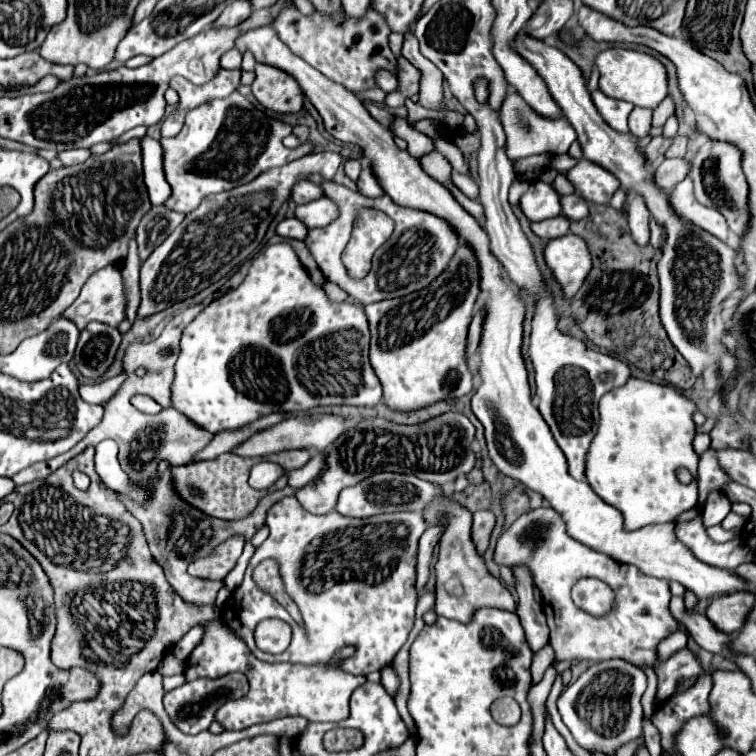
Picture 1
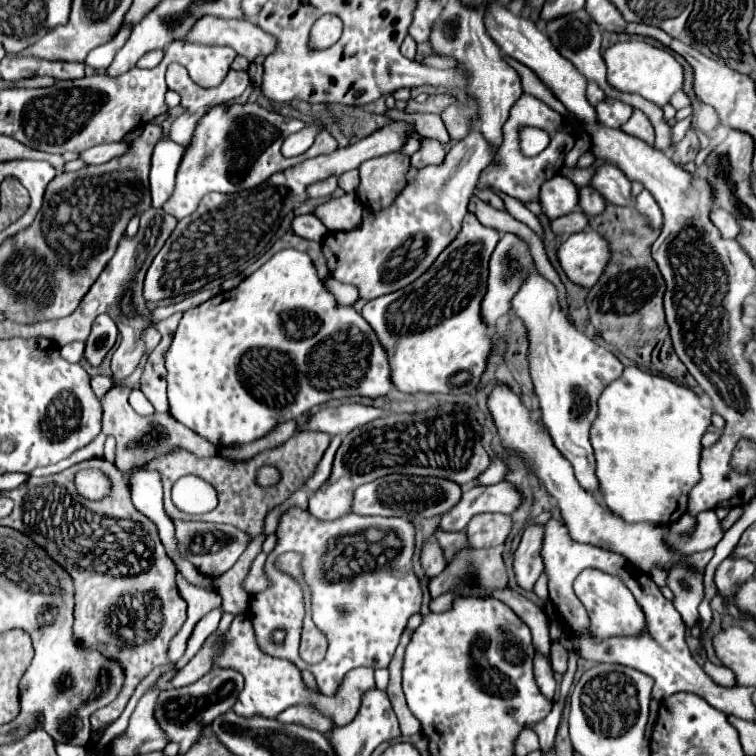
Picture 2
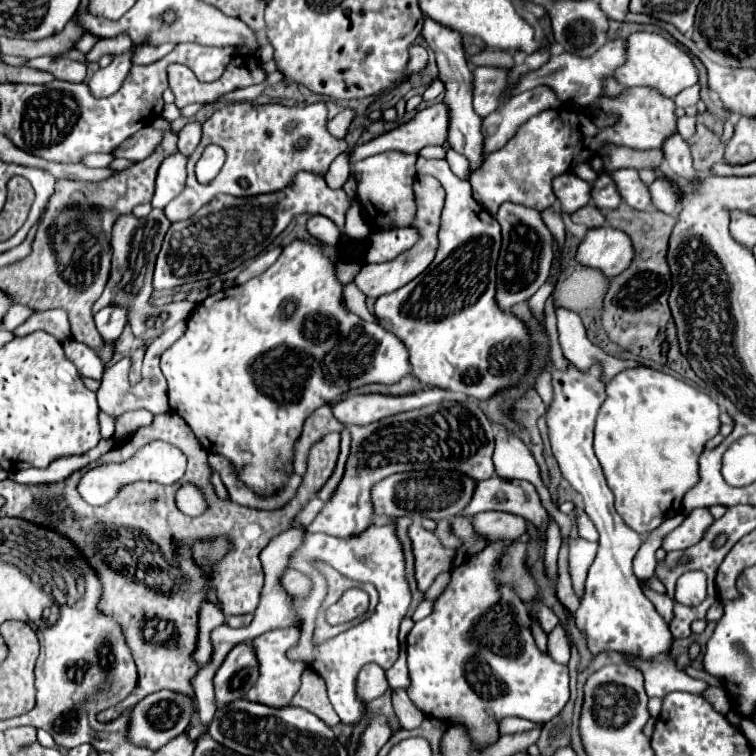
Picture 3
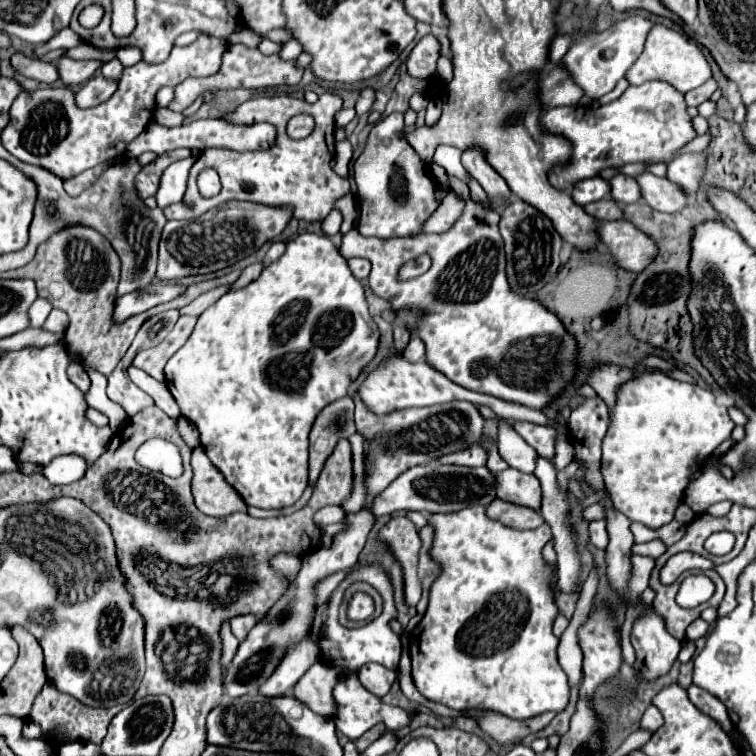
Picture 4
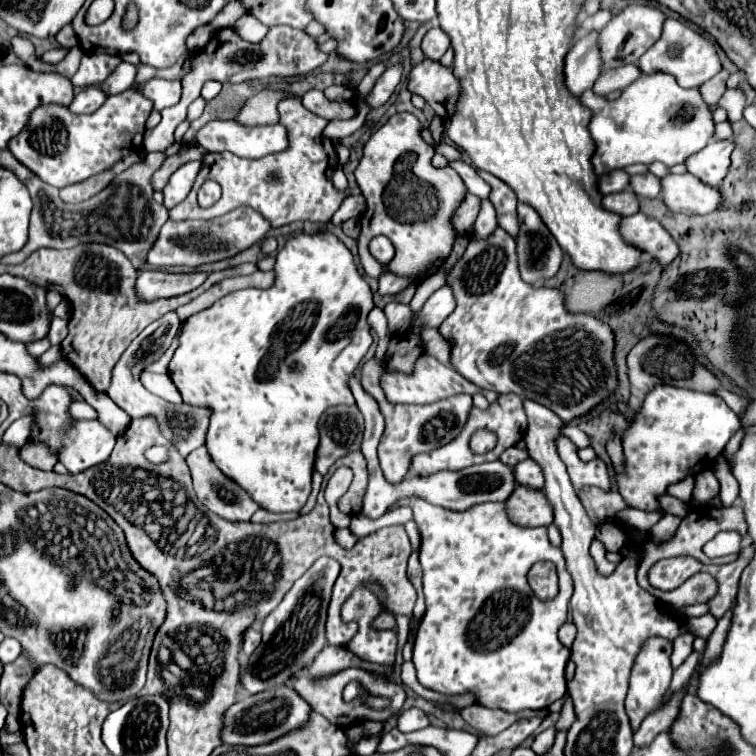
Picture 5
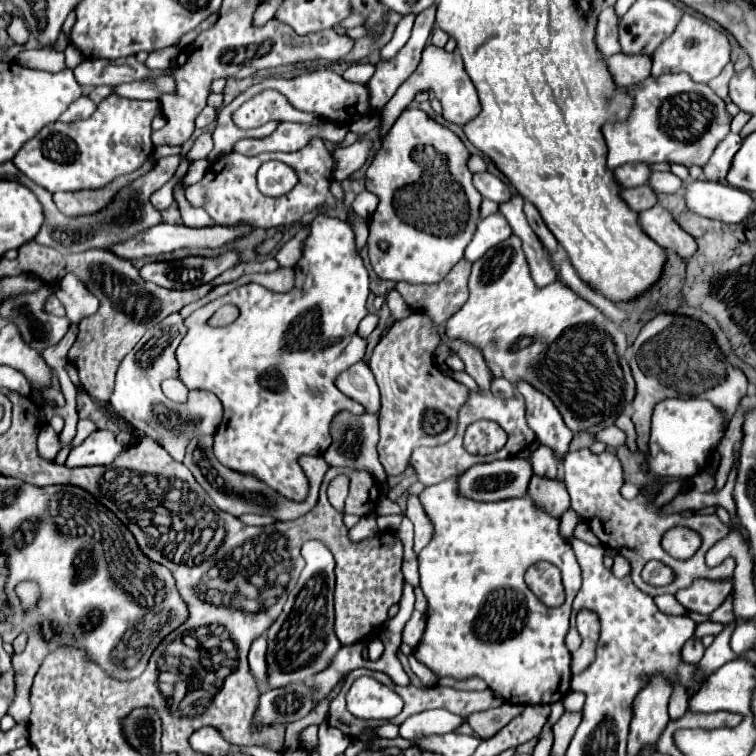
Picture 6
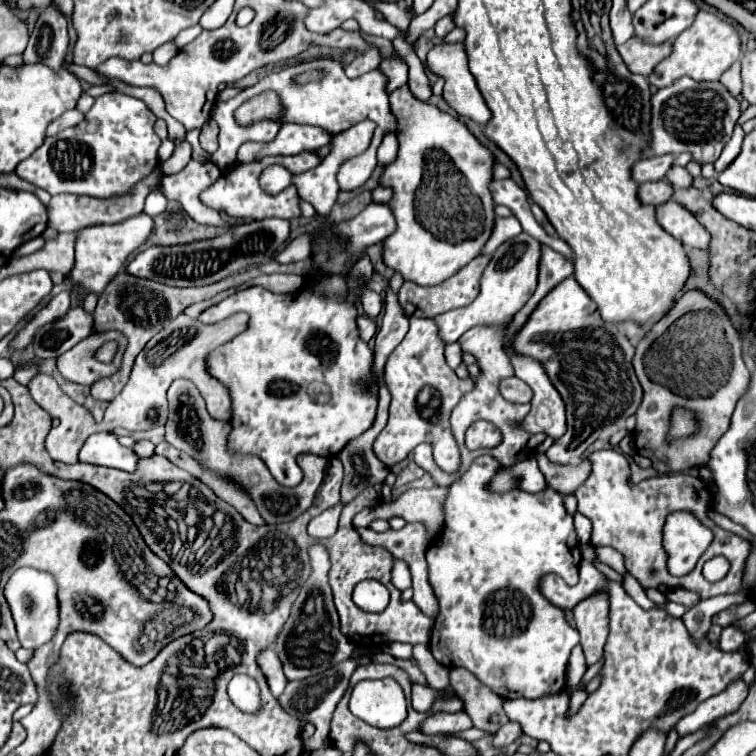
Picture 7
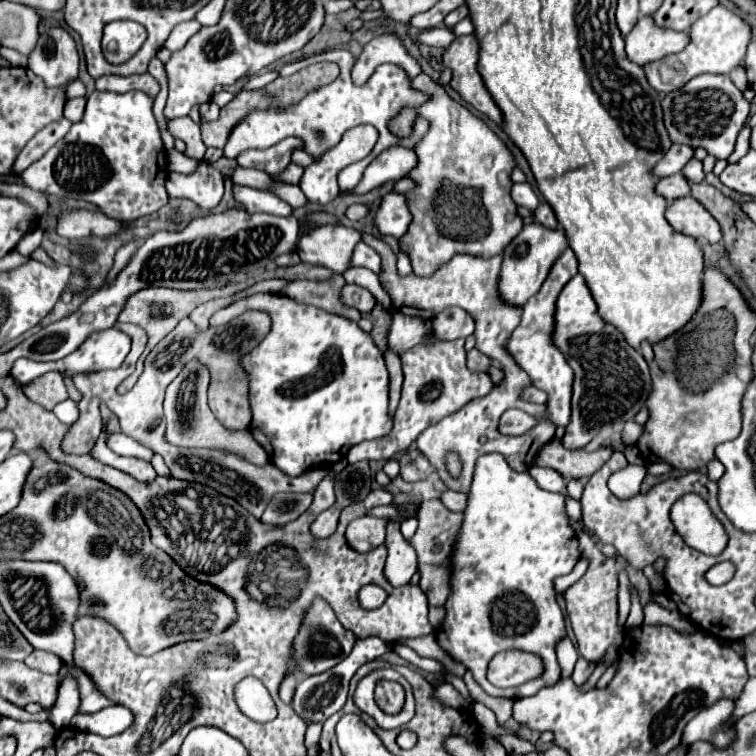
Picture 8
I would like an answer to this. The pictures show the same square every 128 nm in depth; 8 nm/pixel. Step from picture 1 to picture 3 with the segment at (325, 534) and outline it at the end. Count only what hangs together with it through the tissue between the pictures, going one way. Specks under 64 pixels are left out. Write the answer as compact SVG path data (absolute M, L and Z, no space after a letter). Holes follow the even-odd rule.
M370 526L362 536L340 540L328 534L306 534L304 546L296 552L296 556L312 556L322 558L326 564L330 564L334 570L348 578L356 578L360 582L372 582L378 588L380 602L376 612L364 620L358 626L352 626L350 630L326 640L324 644L316 644L310 654L300 654L300 644L292 650L288 650L290 660L304 660L312 670L318 666L318 674L324 678L328 686L328 698L340 716L342 724L354 726L366 716L366 702L360 700L356 692L356 678L364 664L374 662L380 664L384 670L391 668L398 660L400 643L398 640L399 626L402 618L408 612L410 606L410 592L406 582L406 570L404 570L404 554L400 548L400 542L394 534L394 526Z

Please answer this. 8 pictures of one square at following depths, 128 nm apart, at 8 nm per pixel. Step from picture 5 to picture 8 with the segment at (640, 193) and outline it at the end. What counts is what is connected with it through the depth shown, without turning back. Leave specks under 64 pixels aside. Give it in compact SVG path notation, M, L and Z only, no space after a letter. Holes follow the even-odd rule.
M692 158L686 166L684 166L684 176L690 180L690 182L702 182L704 180L704 168L702 168L702 162L700 160L696 160L696 158Z

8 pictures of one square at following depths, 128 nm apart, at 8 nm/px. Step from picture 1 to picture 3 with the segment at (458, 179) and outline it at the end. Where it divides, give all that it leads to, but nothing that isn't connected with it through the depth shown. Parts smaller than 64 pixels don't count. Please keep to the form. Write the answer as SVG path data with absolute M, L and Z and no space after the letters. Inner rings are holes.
M506 202L500 206L496 220L502 226L502 250L496 268L496 300L500 308L510 310L514 304L532 298L532 294L550 276L550 266L554 258L554 236L544 224L540 210L530 206Z

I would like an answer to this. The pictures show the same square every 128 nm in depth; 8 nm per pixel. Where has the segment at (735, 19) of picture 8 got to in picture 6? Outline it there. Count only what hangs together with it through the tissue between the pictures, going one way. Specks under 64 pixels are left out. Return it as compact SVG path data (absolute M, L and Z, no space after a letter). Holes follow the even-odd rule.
M688 16L680 20L678 28L670 38L666 38L654 52L652 58L652 76L660 76L666 72L686 72L694 82L710 82L720 74L720 70L730 62L730 40L724 30L714 28L700 16Z

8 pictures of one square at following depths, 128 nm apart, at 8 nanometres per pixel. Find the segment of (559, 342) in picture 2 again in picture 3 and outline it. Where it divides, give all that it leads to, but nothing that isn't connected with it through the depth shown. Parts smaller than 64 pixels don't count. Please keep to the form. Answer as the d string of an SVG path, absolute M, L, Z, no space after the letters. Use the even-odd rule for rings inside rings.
M570 364L566 372L552 372L552 386L554 402L546 412L552 452L560 464L562 476L582 496L584 512L600 532L598 556L588 570L586 592L582 596L580 608L574 614L576 624L588 638L588 648L592 654L598 654L602 650L618 650L638 654L640 658L648 660L670 652L670 626L664 622L664 618L660 618L658 610L652 606L646 594L640 592L640 582L632 568L632 560L642 544L642 538L634 530L628 530L628 526L624 526L624 520L616 514L612 506L612 490L608 490L600 462L592 450L596 414L600 412L600 406L606 398L604 384L600 382L600 366L592 366L590 372L580 372Z

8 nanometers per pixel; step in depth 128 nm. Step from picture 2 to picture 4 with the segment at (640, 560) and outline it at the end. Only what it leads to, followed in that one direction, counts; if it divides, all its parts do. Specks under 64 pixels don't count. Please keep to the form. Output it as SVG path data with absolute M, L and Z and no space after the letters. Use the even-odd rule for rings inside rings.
M594 520L590 522L590 542L592 546L604 550L608 544L608 532L606 532L606 522L604 520Z

